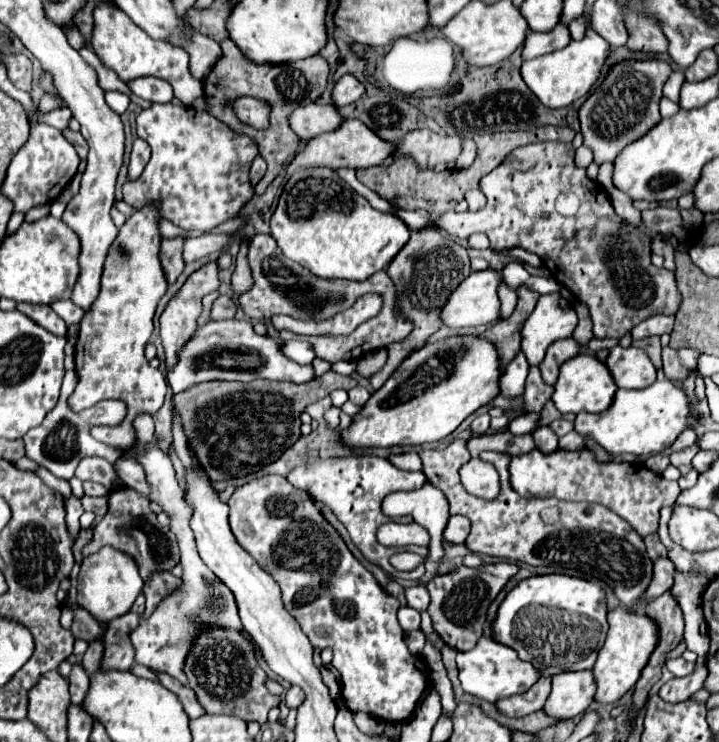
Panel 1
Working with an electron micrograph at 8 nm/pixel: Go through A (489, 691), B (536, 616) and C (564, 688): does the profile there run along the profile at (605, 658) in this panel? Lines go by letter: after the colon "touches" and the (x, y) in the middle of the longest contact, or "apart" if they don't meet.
A: apart
B: touches (604, 641)
C: touches (593, 684)

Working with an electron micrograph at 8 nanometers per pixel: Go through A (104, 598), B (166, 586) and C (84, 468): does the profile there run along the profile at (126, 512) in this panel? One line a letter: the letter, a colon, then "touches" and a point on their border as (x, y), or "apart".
A: touches (124, 554)
B: touches (155, 574)
C: touches (117, 488)

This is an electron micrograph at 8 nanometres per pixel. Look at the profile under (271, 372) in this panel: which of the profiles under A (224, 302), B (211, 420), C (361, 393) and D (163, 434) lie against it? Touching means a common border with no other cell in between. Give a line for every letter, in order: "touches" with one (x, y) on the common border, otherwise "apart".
A: touches (223, 319)
B: touches (246, 381)
C: apart
D: touches (170, 389)

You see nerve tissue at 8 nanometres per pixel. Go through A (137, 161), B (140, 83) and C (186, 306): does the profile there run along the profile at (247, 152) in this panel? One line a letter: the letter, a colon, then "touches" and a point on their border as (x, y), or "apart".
A: touches (148, 159)
B: touches (160, 102)
C: apart

